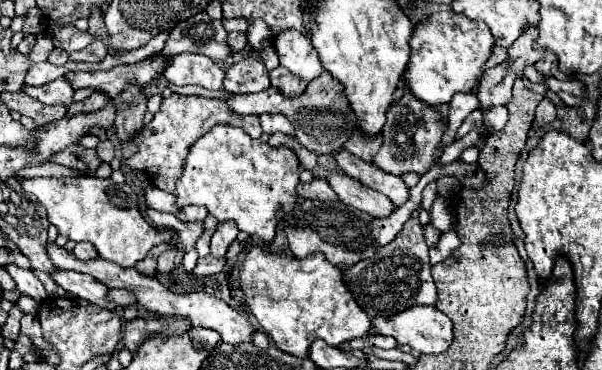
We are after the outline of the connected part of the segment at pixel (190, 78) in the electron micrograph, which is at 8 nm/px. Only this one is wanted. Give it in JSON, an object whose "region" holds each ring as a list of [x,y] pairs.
{"region":[[[179,54],[171,60],[163,76],[177,86],[197,84],[209,90],[221,90],[225,70],[203,54]]]}

